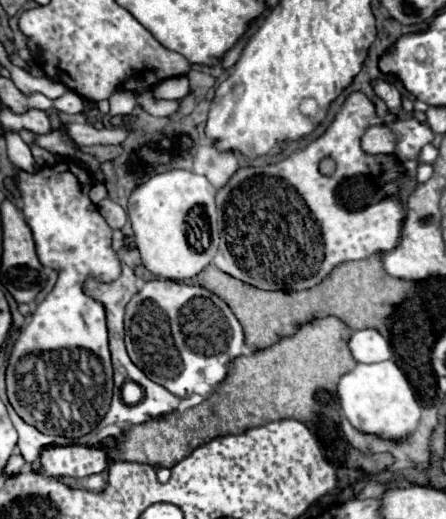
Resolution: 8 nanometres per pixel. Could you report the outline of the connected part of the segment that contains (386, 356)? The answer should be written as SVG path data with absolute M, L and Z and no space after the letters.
M360 330L350 336L350 352L352 356L362 364L374 364L384 362L392 358L392 346L390 342L378 332L378 330Z

